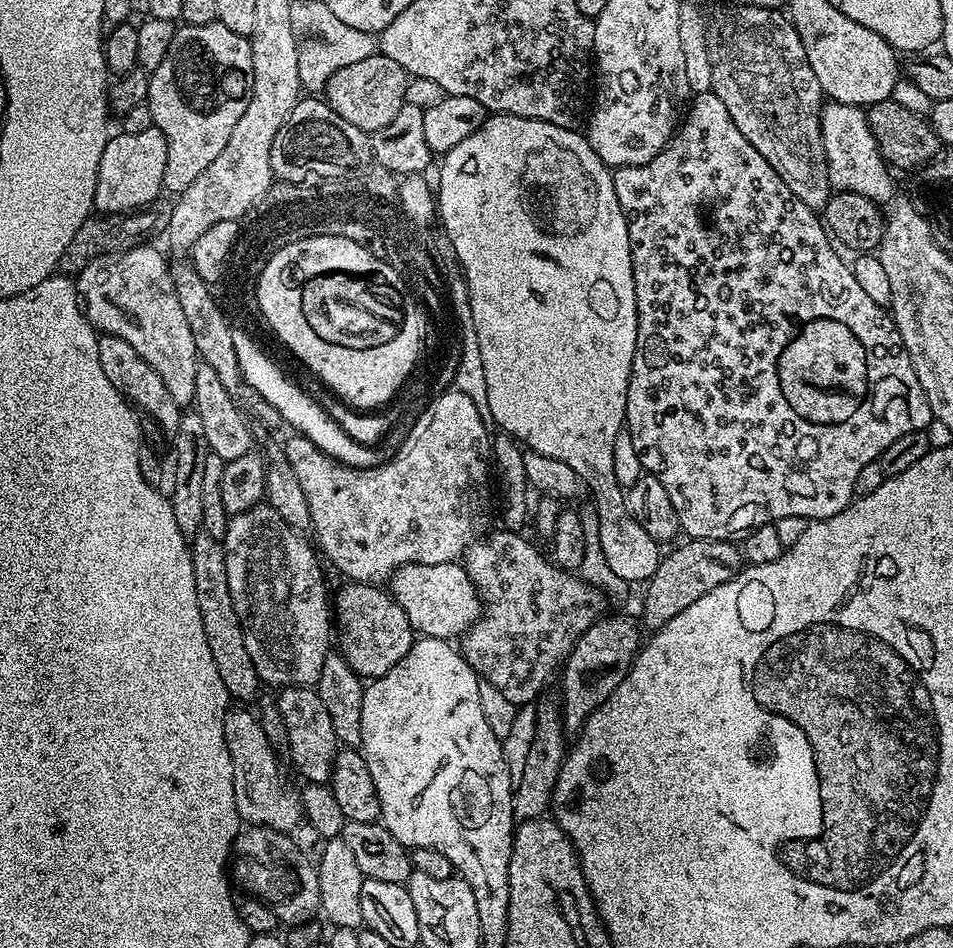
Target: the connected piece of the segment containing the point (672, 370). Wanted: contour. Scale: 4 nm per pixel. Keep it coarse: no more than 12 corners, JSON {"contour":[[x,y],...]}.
{"contour":[[712,91],[615,169],[626,433],[693,540],[934,419]]}

